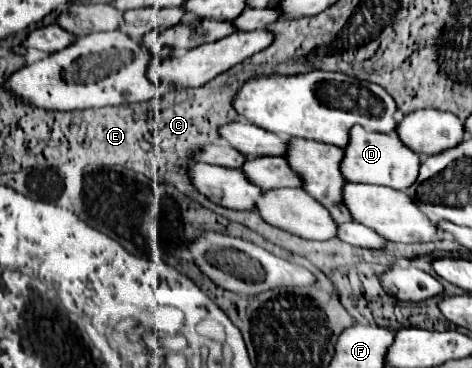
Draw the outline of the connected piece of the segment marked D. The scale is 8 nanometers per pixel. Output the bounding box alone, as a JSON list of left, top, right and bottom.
[342,126,422,190]

